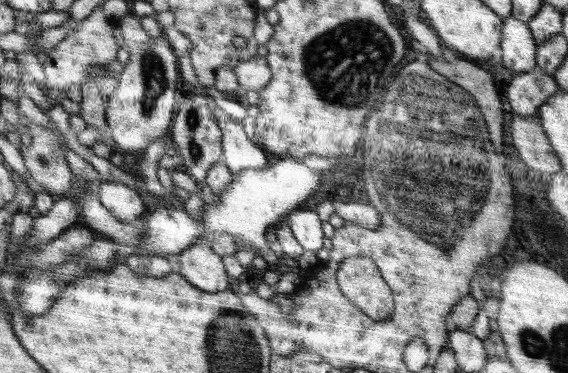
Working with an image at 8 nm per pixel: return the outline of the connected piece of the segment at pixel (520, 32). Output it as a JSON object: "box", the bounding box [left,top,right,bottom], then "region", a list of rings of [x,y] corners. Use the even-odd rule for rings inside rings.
{"box":[500,16,537,73],"region":[[[510,16],[503,20],[500,51],[502,64],[513,73],[526,73],[535,65],[537,45],[530,28],[524,21]]]}

